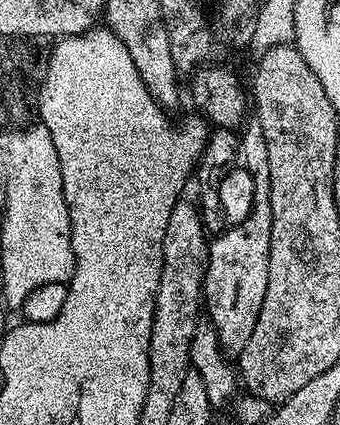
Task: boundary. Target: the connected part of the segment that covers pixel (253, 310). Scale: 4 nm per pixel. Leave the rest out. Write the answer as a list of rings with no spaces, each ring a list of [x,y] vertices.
[[[250,121],[241,128],[238,141],[238,153],[241,166],[246,166],[250,179],[254,182],[254,200],[250,203],[250,212],[243,217],[242,223],[227,226],[226,230],[215,234],[209,240],[210,256],[206,259],[206,276],[202,282],[204,311],[208,322],[214,328],[222,350],[227,356],[237,357],[242,354],[244,345],[252,338],[252,329],[260,317],[264,305],[264,293],[268,293],[268,261],[272,245],[272,197],[270,196],[270,170],[268,169],[268,141],[264,141],[264,129],[256,121]]]

